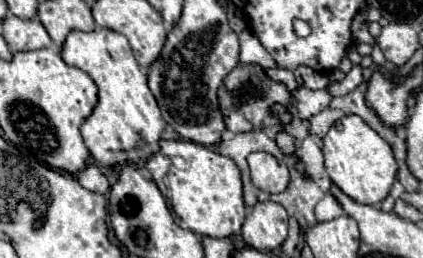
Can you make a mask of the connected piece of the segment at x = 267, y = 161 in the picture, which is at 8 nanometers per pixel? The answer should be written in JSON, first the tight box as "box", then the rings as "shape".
{"box":[248,151,290,193],"shape":[[[262,151],[252,153],[248,157],[248,165],[250,165],[252,183],[266,193],[282,193],[290,183],[288,167],[278,163],[276,157],[270,153]]]}

